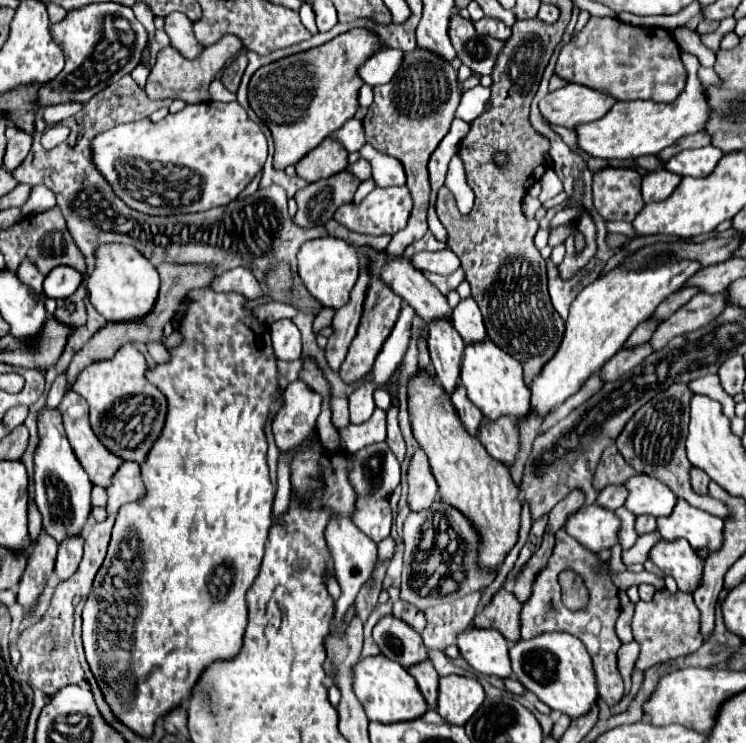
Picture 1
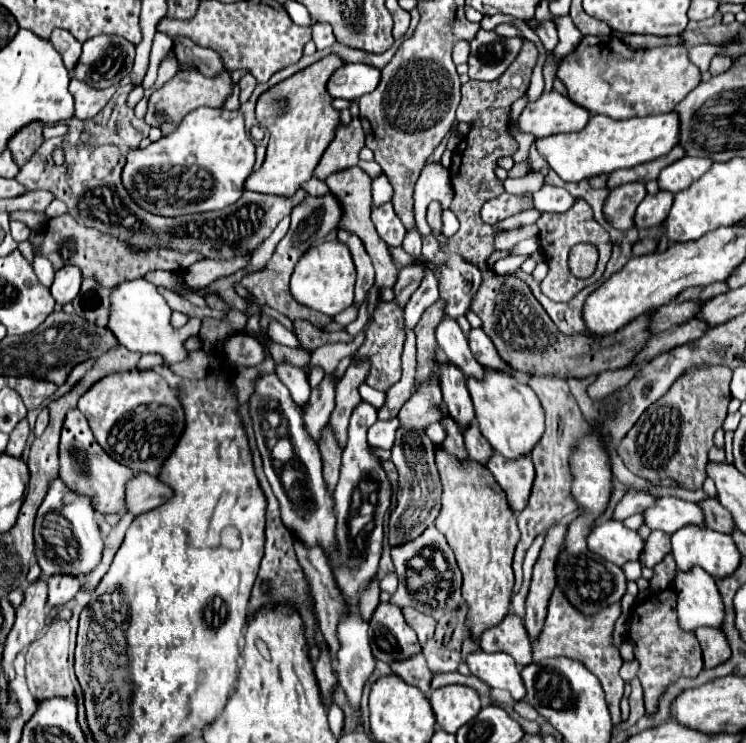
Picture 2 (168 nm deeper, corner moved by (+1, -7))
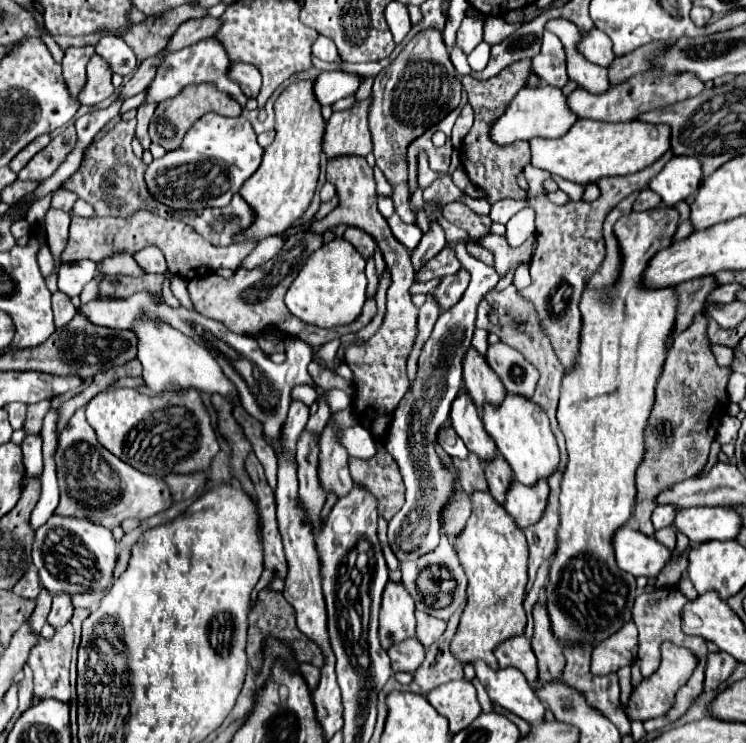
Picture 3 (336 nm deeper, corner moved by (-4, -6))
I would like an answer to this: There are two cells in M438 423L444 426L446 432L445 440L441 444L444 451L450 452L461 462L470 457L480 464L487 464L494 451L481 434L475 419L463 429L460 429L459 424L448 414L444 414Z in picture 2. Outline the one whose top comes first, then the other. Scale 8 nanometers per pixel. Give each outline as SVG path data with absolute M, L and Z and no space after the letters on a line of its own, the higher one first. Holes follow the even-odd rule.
M444 414L438 423L444 426L446 432L445 440L441 444L444 451L450 452L456 459L465 462L468 458L468 452L465 449L462 429L460 429L459 424L448 414Z
M475 419L462 429L462 436L468 457L479 461L480 464L487 464L494 451L488 440L484 439L483 434L481 434L479 425L476 424Z

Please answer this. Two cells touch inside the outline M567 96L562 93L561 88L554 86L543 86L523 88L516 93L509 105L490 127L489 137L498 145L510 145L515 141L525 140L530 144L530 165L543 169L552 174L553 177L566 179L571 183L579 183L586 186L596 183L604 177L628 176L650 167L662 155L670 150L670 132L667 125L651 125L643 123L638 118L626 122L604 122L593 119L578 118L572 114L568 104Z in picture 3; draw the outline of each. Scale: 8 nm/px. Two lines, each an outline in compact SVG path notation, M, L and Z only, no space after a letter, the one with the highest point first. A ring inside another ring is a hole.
M554 86L520 89L503 113L492 123L489 137L503 146L520 140L529 141L536 137L551 139L560 137L566 134L578 119L576 114L572 114L566 101L567 96L562 93L561 88Z
M578 118L566 134L555 139L536 137L529 140L530 165L543 169L553 177L566 179L571 183L586 186L604 177L628 176L650 167L670 150L670 132L667 125L651 125L638 118L626 122L604 122Z

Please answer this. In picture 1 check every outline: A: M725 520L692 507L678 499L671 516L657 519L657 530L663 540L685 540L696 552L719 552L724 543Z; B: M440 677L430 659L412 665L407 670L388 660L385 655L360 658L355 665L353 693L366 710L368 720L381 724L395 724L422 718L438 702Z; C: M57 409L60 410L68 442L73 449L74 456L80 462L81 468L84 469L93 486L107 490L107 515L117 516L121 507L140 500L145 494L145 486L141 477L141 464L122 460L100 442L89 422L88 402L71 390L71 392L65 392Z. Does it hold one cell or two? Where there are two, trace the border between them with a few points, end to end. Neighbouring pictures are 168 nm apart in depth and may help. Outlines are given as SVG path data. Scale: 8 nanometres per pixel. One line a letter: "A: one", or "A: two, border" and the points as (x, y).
A: one
B: two, border (407, 669), (407, 672), (415, 680), (429, 708)
C: two, border (125, 461), (115, 471), (111, 478), (111, 485), (107, 490)

